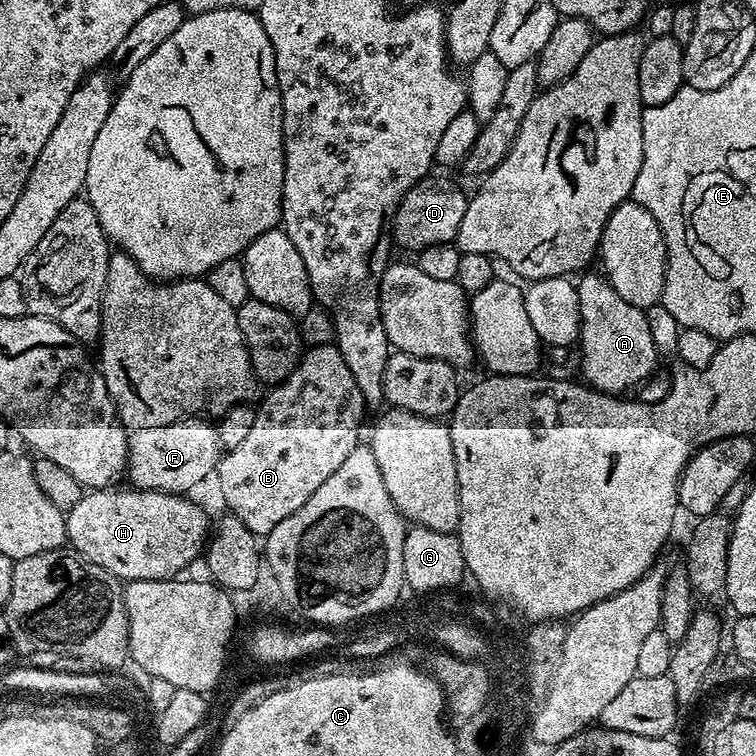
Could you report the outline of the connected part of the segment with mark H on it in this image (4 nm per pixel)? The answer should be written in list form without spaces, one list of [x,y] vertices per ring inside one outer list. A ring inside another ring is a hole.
[[[116,486],[106,488],[97,488],[95,490],[85,491],[83,498],[78,502],[78,506],[74,506],[66,513],[66,523],[68,525],[67,543],[85,560],[94,562],[98,566],[102,566],[102,570],[106,570],[115,576],[121,582],[130,580],[171,580],[179,577],[183,568],[188,568],[196,559],[201,559],[202,553],[206,548],[206,541],[210,536],[210,520],[208,524],[208,516],[195,504],[194,501],[188,500],[187,495],[173,494],[171,492],[146,492],[143,490],[127,490],[128,492],[119,492],[121,489]]]

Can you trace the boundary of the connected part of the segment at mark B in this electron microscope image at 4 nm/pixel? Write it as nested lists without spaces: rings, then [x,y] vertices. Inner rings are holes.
[[[335,343],[308,348],[301,355],[296,369],[281,384],[269,387],[267,392],[268,397],[256,408],[254,426],[250,426],[248,437],[239,446],[227,449],[221,455],[214,473],[214,480],[220,483],[220,496],[224,499],[225,506],[228,507],[225,509],[231,515],[236,516],[238,522],[242,522],[242,526],[246,526],[246,530],[253,532],[257,538],[267,538],[270,530],[274,530],[274,526],[278,526],[278,522],[290,518],[290,514],[294,514],[294,510],[302,510],[302,506],[306,506],[306,501],[314,495],[314,490],[318,490],[318,486],[322,486],[322,482],[326,482],[326,478],[330,478],[330,474],[334,474],[334,470],[338,470],[338,466],[342,466],[342,462],[346,462],[346,458],[350,458],[354,446],[358,446],[362,442],[360,427],[364,424],[364,411],[366,411],[362,390],[358,390],[358,382],[354,382],[354,374],[350,374],[350,366],[346,366],[346,358],[342,358]]]

